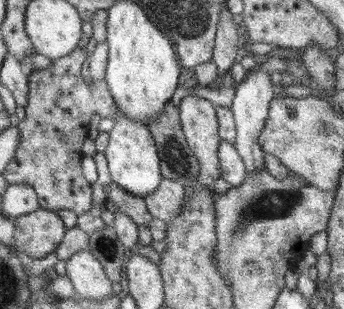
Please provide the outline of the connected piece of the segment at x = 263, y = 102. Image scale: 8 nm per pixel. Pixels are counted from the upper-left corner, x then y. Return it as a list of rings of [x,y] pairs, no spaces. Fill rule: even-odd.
[[[261,60],[258,67],[253,68],[244,81],[242,80],[238,85],[235,85],[235,94],[231,105],[231,110],[235,119],[235,126],[237,131],[235,148],[240,154],[240,157],[245,163],[245,168],[248,172],[260,171],[265,167],[265,153],[260,147],[258,138],[262,130],[265,128],[264,124],[268,119],[270,102],[276,96],[276,88],[270,82],[270,71],[272,64]]]

